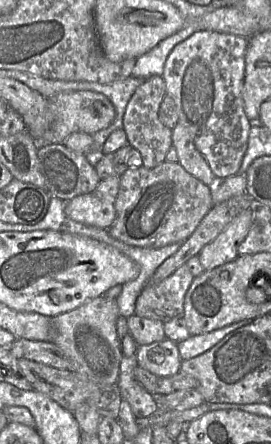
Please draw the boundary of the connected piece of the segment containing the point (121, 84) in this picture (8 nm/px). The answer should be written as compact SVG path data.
M130 76L124 80L107 84L96 82L88 82L86 85L78 84L78 89L100 93L112 102L115 107L116 115L113 122L109 125L109 128L111 128L111 131L115 131L120 128L123 129L123 117L126 106L143 80L143 78Z

